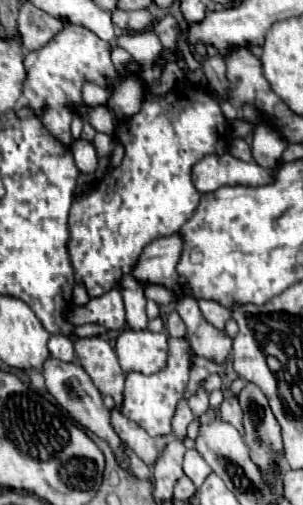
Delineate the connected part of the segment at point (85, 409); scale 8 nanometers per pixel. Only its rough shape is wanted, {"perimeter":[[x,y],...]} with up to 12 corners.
{"perimeter":[[79,363],[43,365],[49,393],[83,427],[105,437],[119,463],[121,439],[99,389]]}

